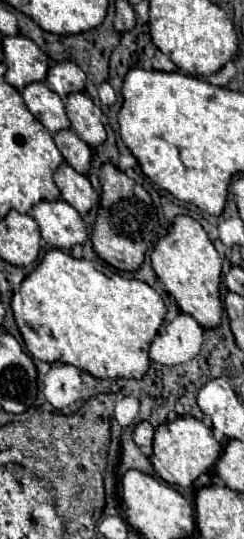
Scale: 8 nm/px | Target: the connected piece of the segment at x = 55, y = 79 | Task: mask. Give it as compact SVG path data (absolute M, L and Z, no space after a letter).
M60 61L48 69L46 85L64 101L70 93L84 91L86 73L74 61Z

